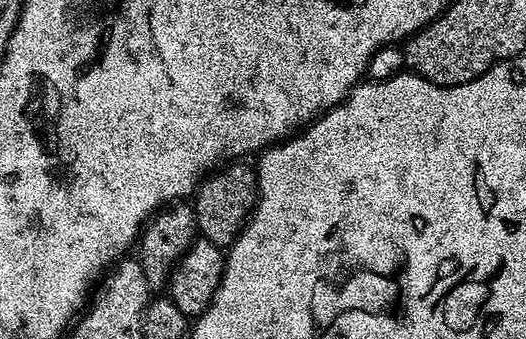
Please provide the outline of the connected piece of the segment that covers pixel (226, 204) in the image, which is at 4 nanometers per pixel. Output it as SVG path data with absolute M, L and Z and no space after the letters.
M235 159L202 178L192 194L192 204L199 234L205 240L223 247L233 245L242 231L255 204L258 175L253 164L245 165L242 159Z

